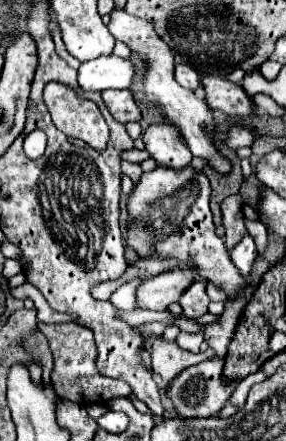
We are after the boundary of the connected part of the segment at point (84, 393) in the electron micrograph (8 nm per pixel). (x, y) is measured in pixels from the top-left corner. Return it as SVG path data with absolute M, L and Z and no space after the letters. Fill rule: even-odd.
M39 322L39 330L49 340L49 348L53 354L53 372L51 382L59 398L87 404L87 402L109 402L119 396L129 396L131 390L127 382L107 378L97 372L97 346L91 330L85 326L75 326L73 322L61 322L61 324L45 324Z

